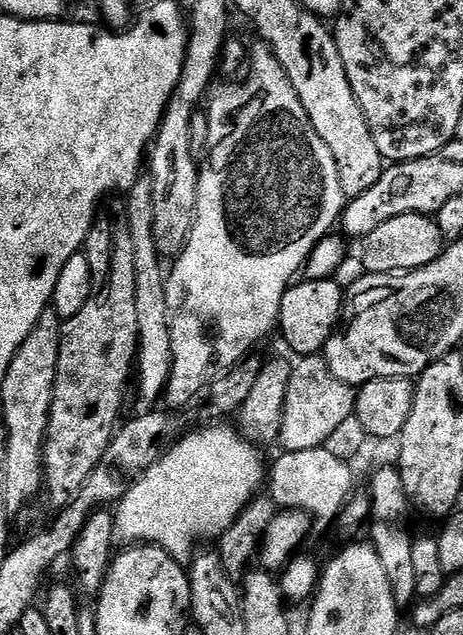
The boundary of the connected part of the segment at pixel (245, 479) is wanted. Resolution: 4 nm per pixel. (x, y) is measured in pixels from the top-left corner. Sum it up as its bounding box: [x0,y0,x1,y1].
[115,423,265,563]

